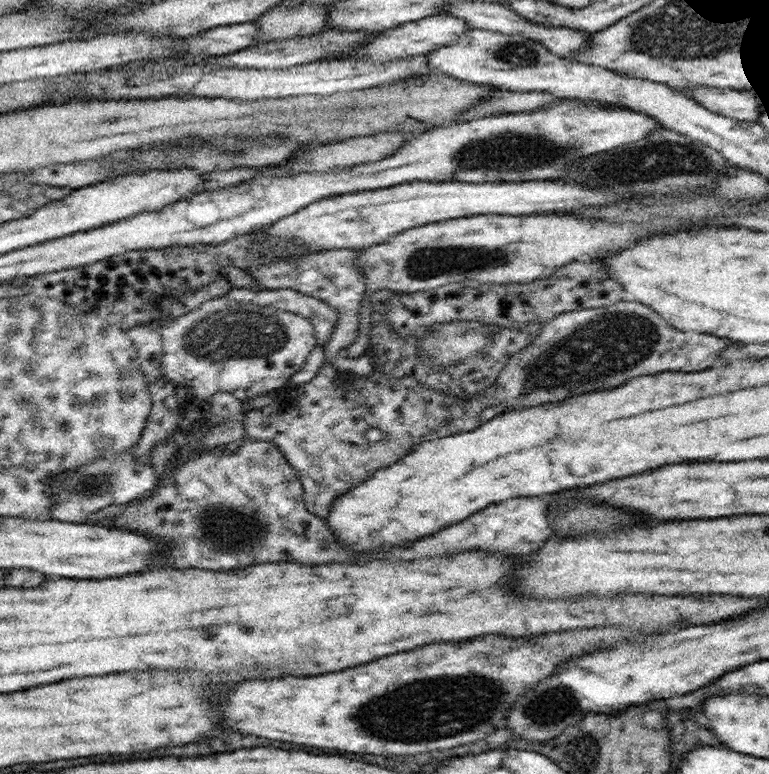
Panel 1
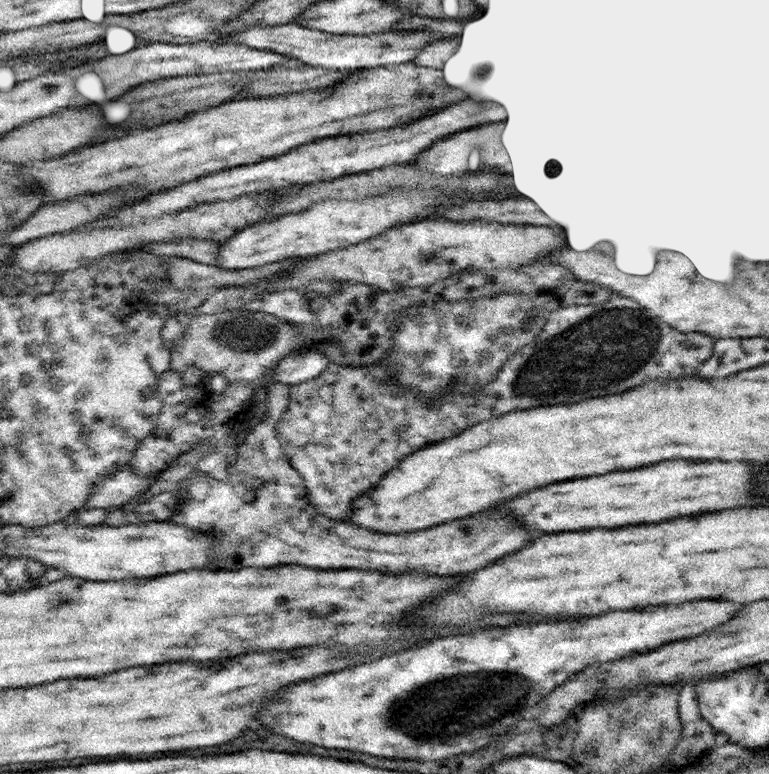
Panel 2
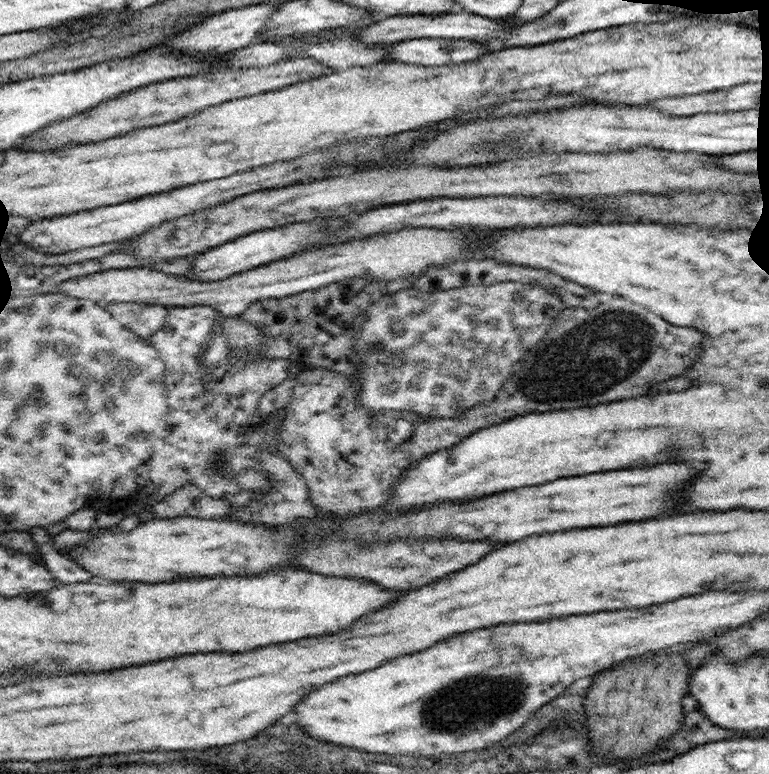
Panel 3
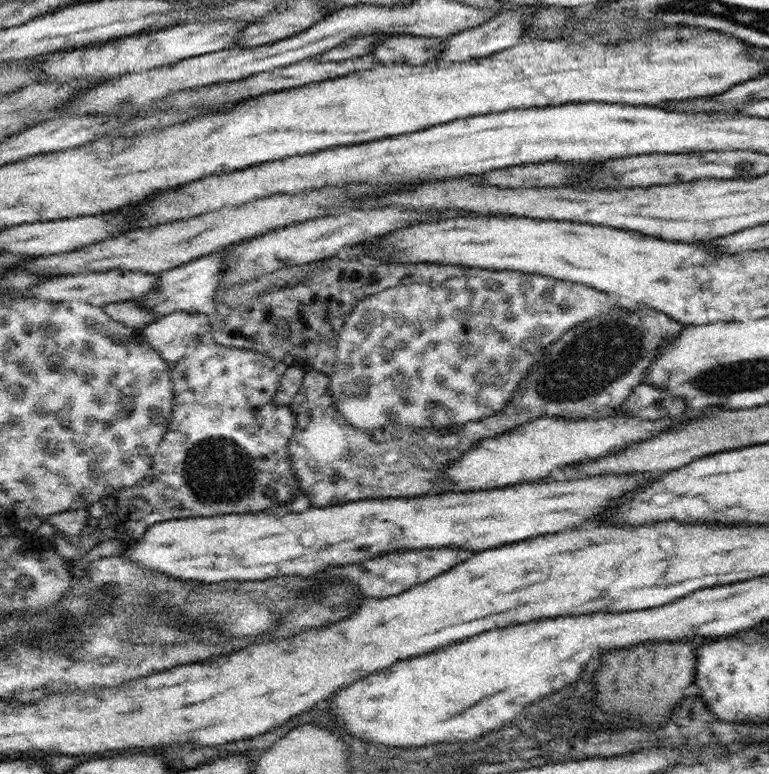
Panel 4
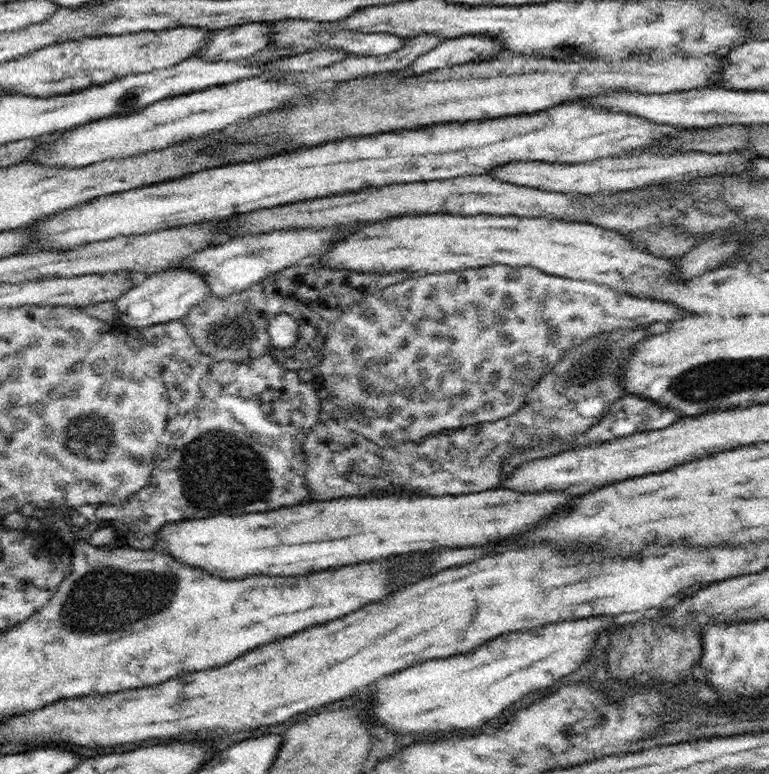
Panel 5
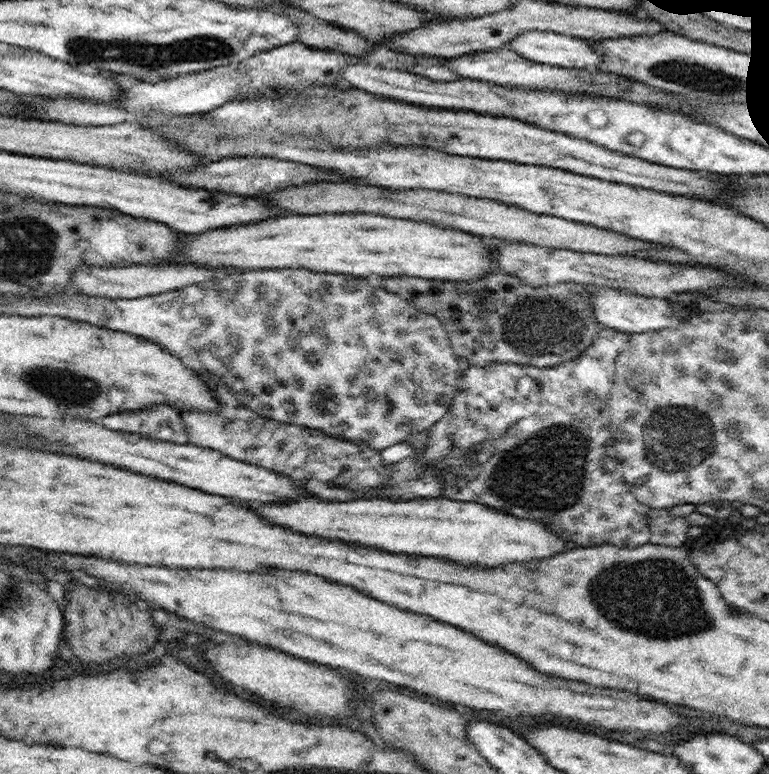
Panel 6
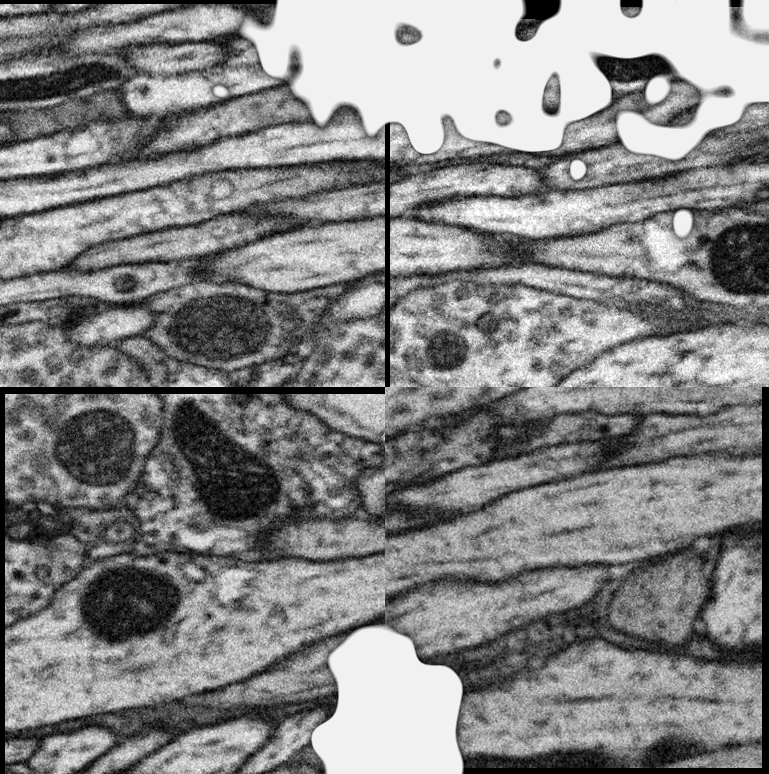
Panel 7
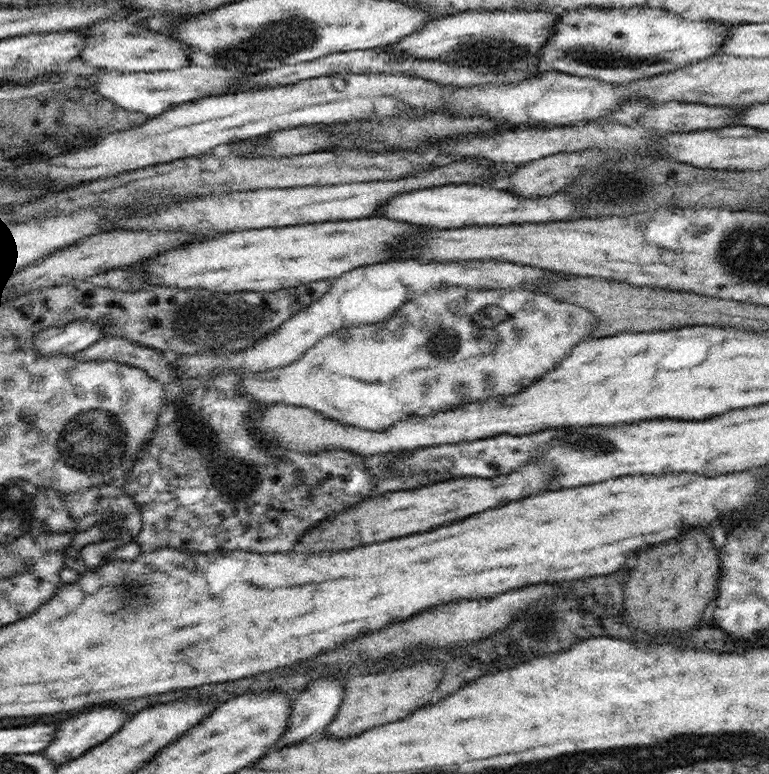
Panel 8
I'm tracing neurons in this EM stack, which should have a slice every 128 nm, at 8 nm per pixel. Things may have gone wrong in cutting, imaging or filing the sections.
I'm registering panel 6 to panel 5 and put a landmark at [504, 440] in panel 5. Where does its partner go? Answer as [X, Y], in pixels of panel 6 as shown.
[264, 440]

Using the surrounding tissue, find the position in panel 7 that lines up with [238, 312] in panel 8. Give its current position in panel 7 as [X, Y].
[238, 316]

